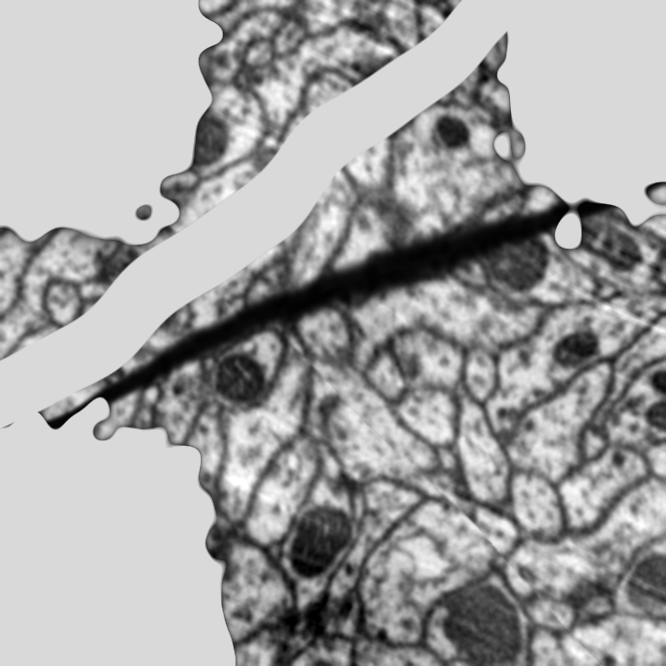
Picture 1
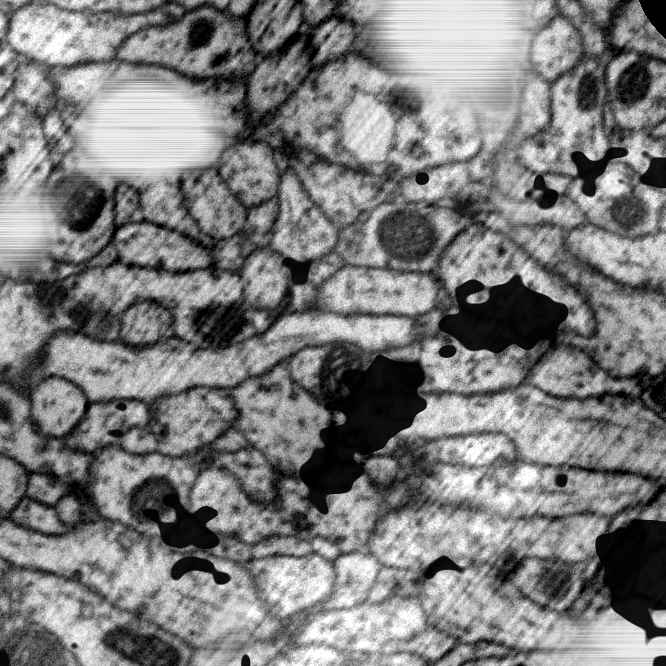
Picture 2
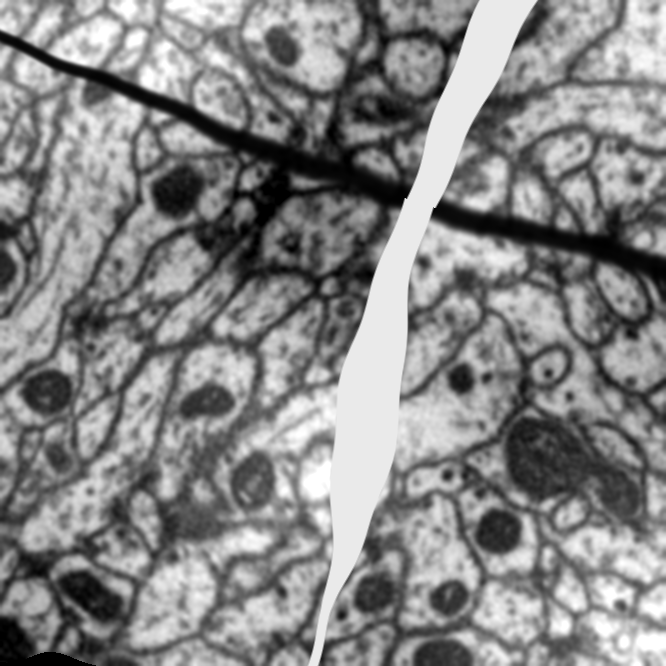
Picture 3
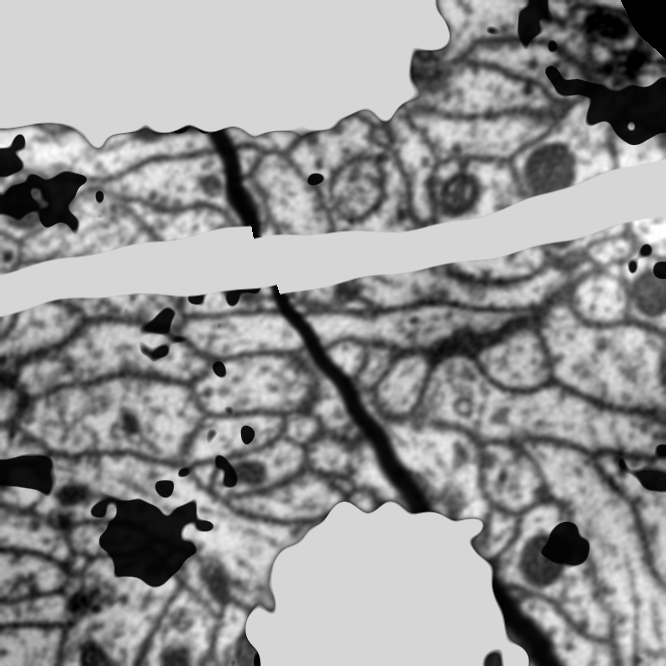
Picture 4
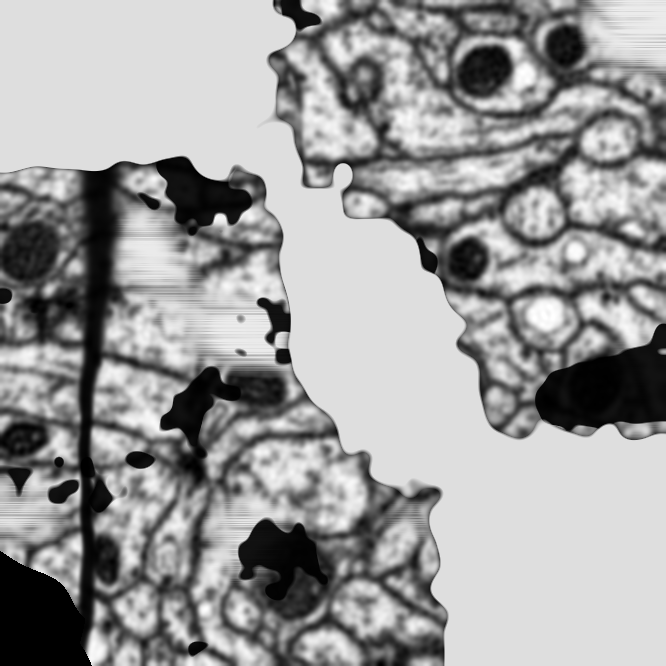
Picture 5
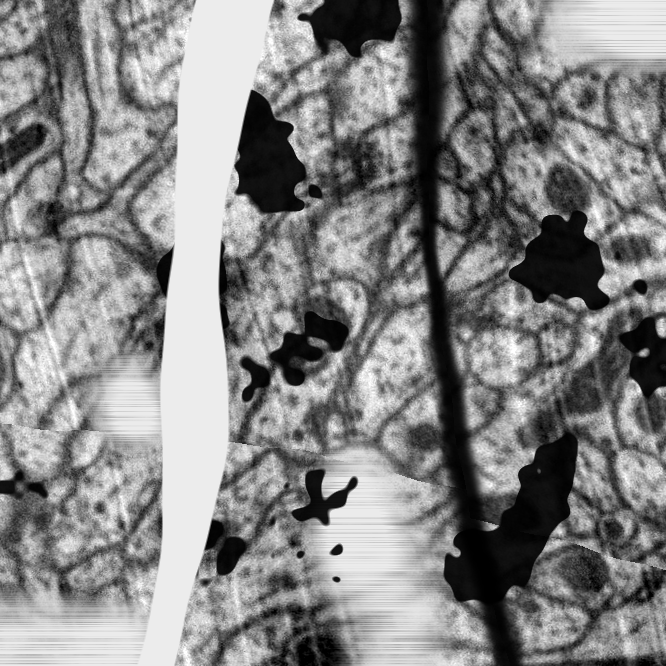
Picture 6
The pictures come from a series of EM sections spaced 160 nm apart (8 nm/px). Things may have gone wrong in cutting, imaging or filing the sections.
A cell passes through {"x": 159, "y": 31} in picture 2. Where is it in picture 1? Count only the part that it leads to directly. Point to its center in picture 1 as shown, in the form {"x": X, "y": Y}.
{"x": 547, "y": 438}

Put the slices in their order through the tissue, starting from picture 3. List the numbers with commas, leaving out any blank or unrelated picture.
3, 4, 5, 1, 2, 6

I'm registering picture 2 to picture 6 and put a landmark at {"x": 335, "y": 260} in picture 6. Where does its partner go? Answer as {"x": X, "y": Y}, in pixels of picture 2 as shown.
{"x": 288, "y": 391}

